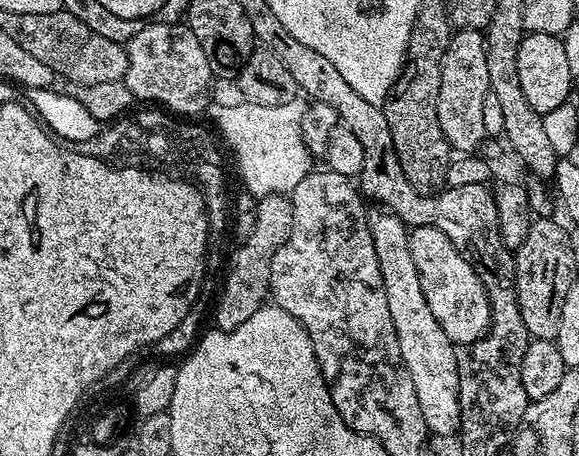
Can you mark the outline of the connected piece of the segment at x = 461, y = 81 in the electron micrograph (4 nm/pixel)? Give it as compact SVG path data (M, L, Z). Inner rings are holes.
M458 30L447 44L441 65L441 83L437 93L437 115L450 147L457 152L473 152L487 135L483 126L483 100L489 92L485 36L479 30Z

